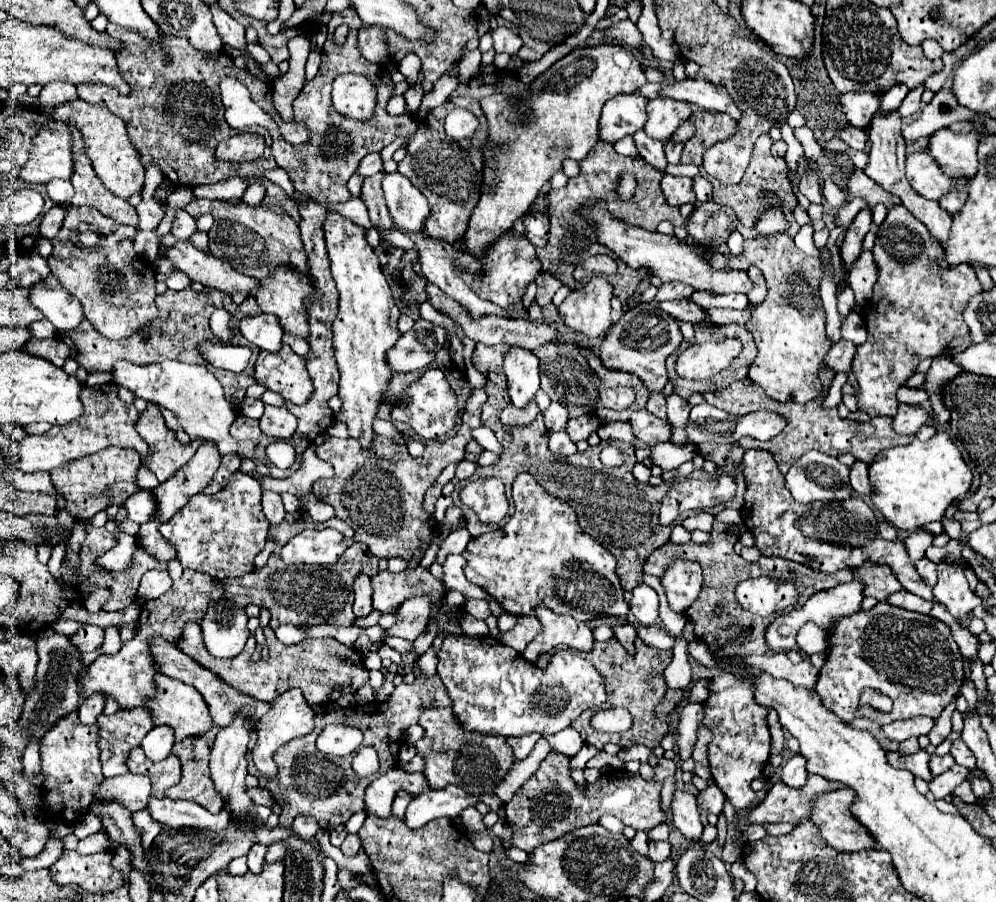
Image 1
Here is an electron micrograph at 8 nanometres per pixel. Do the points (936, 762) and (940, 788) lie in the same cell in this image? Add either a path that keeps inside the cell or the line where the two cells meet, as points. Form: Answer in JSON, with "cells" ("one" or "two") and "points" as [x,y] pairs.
{"cells":"two","points":[[934,776],[941,775],[941,773],[945,773],[945,771],[948,771],[949,769],[951,769],[951,767],[953,767],[953,765],[956,764]]}

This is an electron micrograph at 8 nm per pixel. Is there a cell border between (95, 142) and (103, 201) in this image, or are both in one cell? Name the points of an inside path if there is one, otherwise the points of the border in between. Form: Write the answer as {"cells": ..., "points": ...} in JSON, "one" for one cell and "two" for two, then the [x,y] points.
{"cells":"two","points":[[80,131],[85,140],[86,154],[91,158],[91,163],[95,168],[97,177],[101,179],[111,193],[123,199]]}

